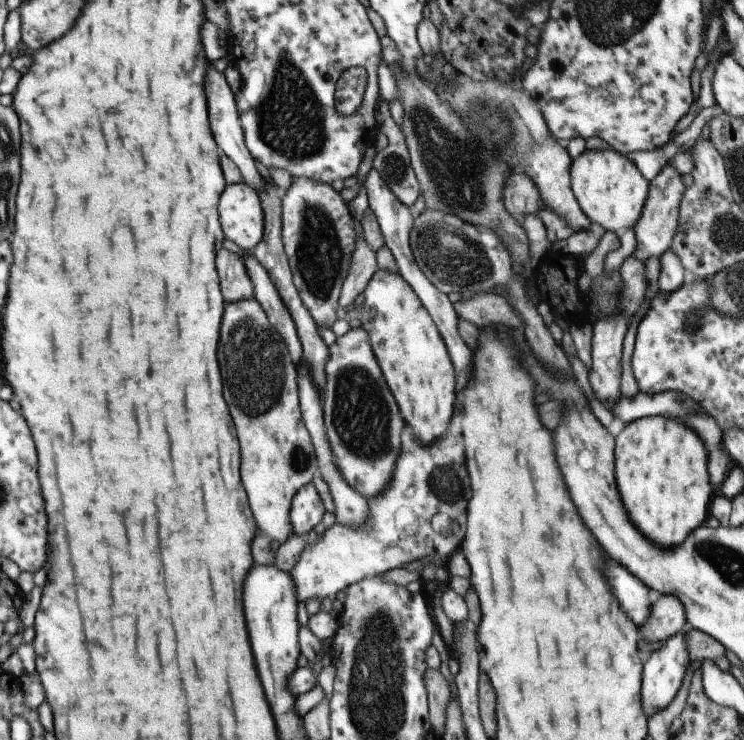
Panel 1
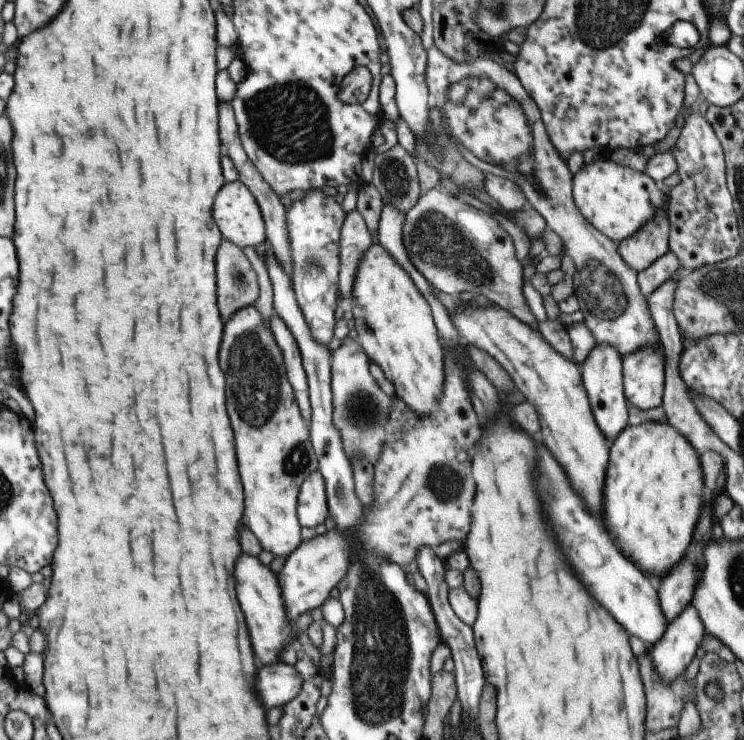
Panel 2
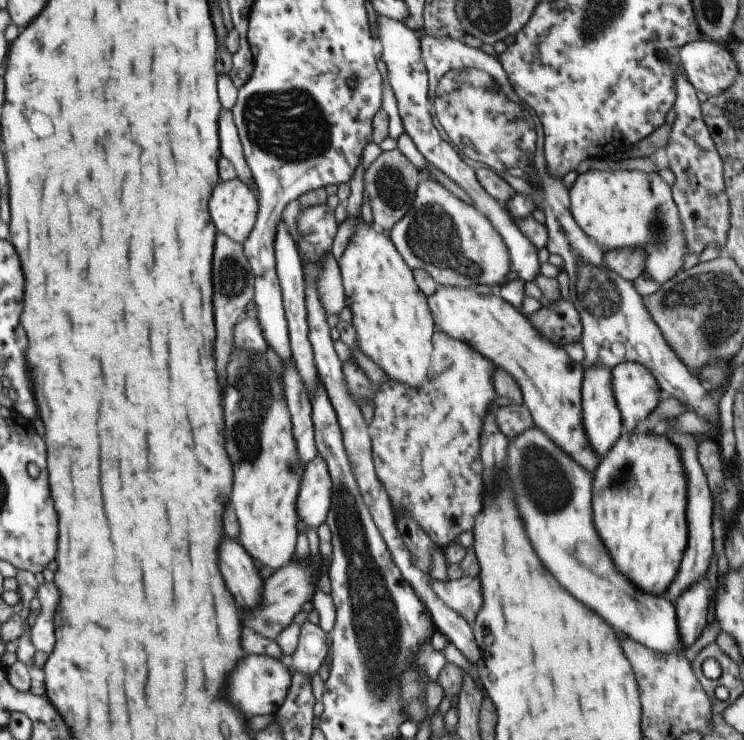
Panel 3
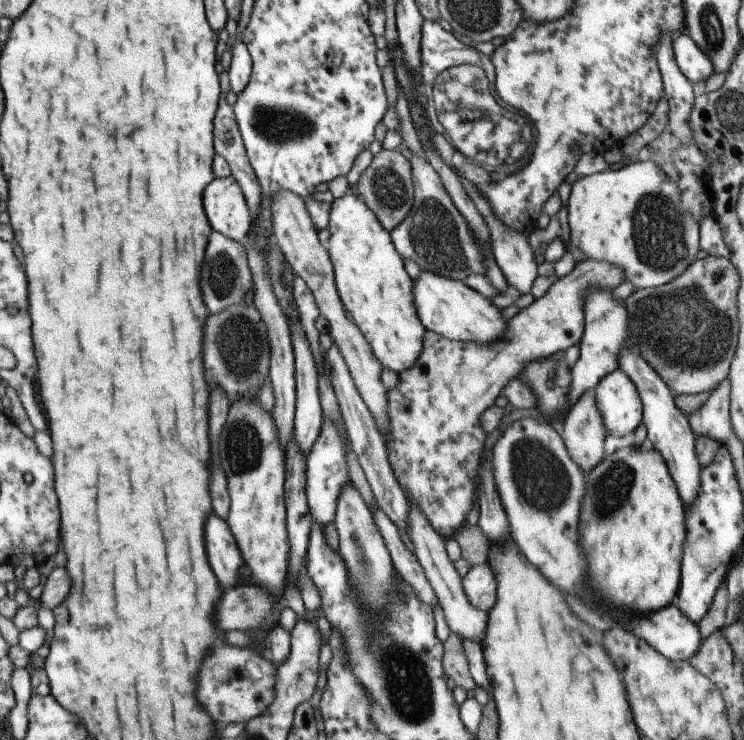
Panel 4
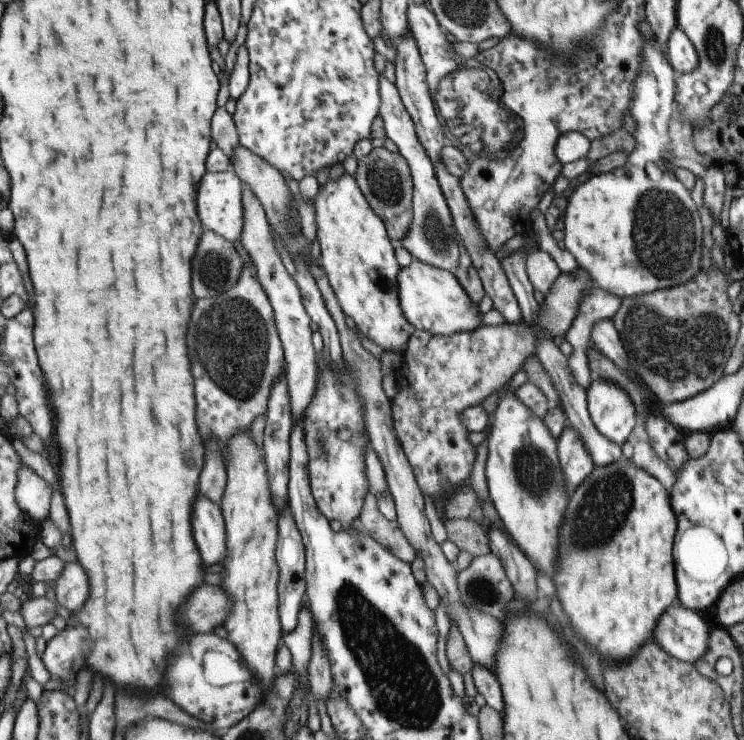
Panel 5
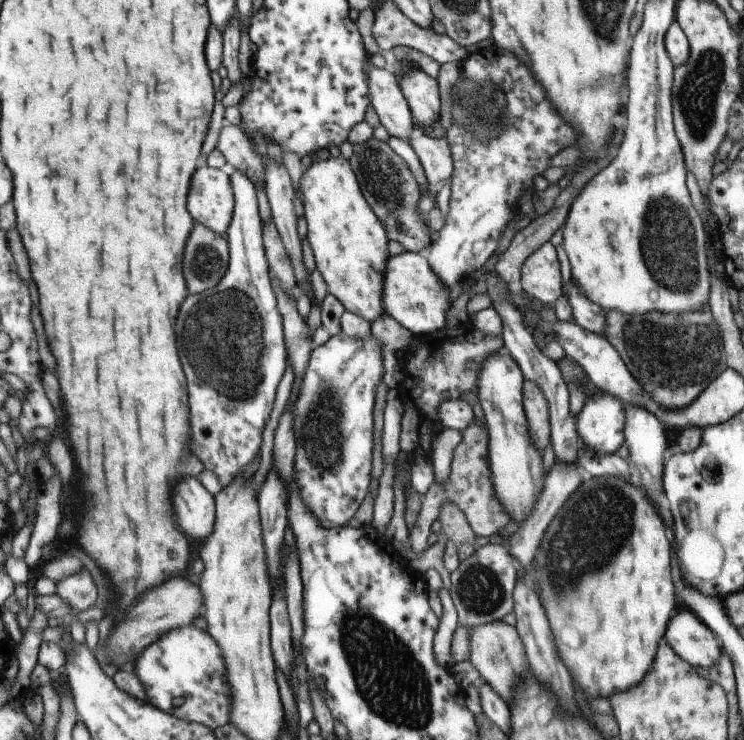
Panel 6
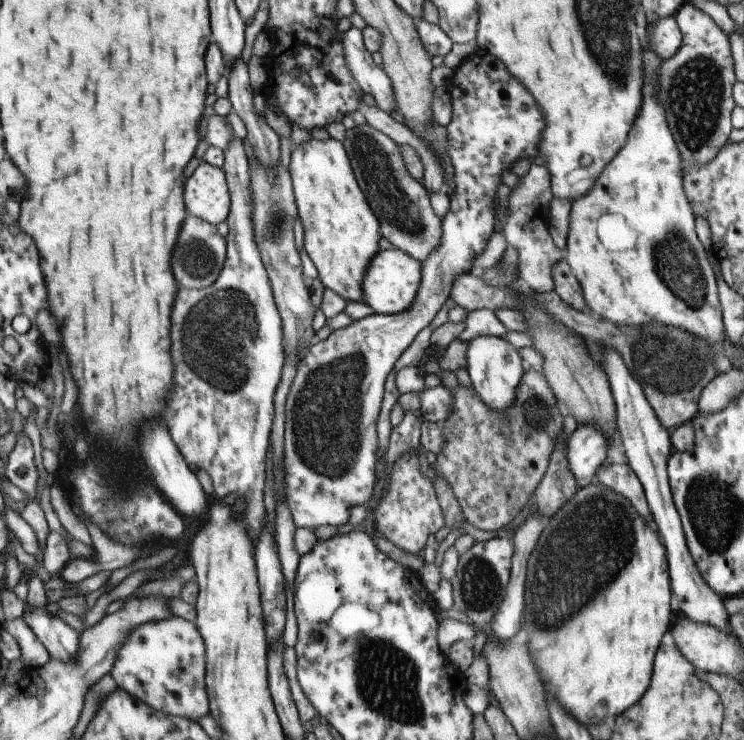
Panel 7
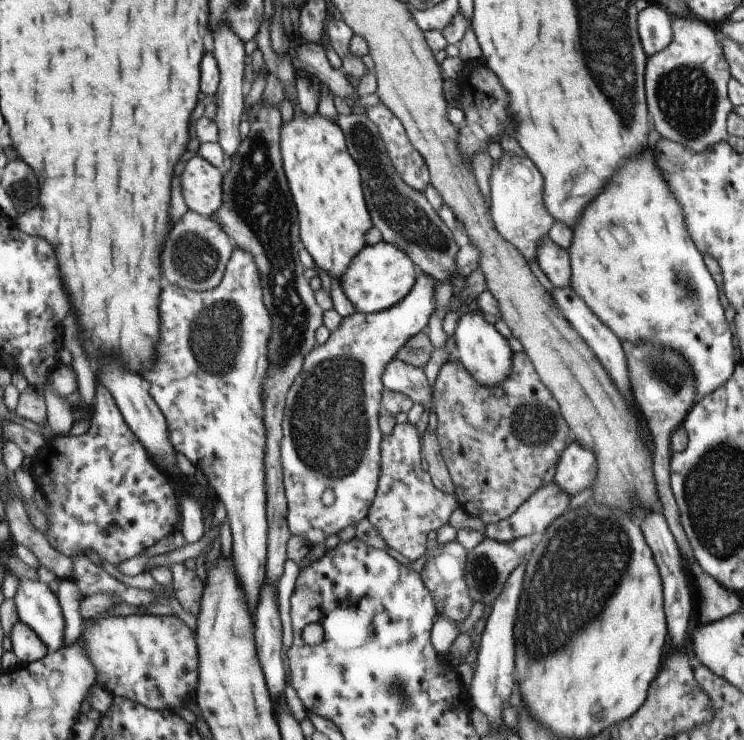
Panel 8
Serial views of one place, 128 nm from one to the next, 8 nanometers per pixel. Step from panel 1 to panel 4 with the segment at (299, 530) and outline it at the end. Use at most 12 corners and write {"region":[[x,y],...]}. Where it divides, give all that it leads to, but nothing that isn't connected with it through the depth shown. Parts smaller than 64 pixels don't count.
{"region":[[323,422],[305,461],[305,495],[316,523],[334,520],[350,483],[344,438]]}

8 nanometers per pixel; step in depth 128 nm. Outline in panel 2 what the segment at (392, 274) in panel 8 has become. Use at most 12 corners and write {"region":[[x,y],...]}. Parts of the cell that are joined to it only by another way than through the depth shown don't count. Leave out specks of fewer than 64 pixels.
{"region":[[501,306],[451,314],[540,414],[542,442],[602,518],[610,441],[580,365]]}

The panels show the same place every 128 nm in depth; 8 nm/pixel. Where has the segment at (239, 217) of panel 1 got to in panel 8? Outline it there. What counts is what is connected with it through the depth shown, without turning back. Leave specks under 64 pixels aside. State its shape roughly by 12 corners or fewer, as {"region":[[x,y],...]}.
{"region":[[188,155],[182,196],[190,211],[211,217],[222,206],[222,174]]}

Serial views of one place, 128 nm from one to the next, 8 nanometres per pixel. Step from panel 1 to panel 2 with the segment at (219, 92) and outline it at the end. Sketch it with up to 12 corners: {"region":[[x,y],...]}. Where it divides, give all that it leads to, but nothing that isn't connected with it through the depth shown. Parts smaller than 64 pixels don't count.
{"region":[[219,102],[220,142],[259,204],[265,243],[293,286],[286,211],[248,158],[233,106]]}

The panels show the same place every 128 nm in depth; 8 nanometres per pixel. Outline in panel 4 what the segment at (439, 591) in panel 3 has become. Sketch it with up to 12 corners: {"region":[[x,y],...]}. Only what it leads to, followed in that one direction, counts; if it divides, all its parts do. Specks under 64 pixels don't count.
{"region":[[487,562],[461,581],[474,608],[494,606],[496,578]]}

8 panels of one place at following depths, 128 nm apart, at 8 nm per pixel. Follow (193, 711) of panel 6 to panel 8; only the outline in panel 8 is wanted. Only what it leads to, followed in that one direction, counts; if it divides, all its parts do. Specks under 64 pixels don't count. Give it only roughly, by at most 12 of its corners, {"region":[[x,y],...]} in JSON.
{"region":[[177,616],[83,628],[96,683],[146,708],[196,693],[195,632]]}

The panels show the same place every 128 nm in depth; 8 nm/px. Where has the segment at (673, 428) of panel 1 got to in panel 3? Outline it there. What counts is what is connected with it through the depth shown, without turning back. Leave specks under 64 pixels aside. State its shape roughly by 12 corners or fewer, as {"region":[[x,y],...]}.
{"region":[[658,430],[594,474],[618,570],[662,595],[688,544],[687,478]]}

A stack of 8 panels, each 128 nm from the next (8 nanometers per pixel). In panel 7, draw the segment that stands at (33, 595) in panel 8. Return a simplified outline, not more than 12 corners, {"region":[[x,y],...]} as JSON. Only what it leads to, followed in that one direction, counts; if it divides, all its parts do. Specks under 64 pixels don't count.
{"region":[[46,609],[29,610],[26,624],[52,659],[70,663],[81,633]]}

